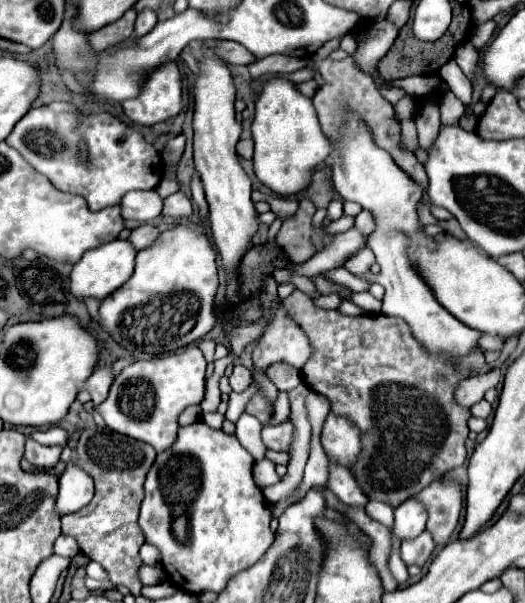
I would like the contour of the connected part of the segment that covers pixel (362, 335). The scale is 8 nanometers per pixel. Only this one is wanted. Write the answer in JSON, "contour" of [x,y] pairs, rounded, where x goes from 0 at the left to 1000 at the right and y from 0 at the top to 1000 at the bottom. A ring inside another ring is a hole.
{"contour":[[[560,481],[537,504],[541,504],[545,514],[552,517],[552,524],[579,544],[579,551],[587,554],[590,570],[594,570],[594,577],[598,577],[594,594],[590,594],[587,604],[579,604],[579,610],[575,610],[575,627],[579,627],[579,633],[590,640],[590,647],[598,647],[598,650],[606,650],[606,653],[617,653],[617,657],[632,667],[632,683],[636,683],[640,690],[663,693],[663,697],[667,697],[674,706],[682,706],[682,713],[686,713],[690,746],[686,746],[686,753],[682,753],[682,760],[678,760],[678,766],[674,766],[674,773],[670,773],[667,779],[670,779],[674,796],[678,796],[682,806],[697,816],[697,823],[701,823],[705,829],[735,833],[735,836],[743,836],[743,839],[754,842],[754,839],[762,839],[770,829],[785,826],[785,823],[796,819],[804,809],[811,809],[823,796],[830,796],[830,793],[838,793],[842,786],[850,786],[850,783],[857,783],[857,779],[880,773],[880,766],[888,763],[888,740],[884,740],[884,733],[888,733],[891,716],[895,716],[891,706],[888,706],[888,700],[891,700],[891,693],[895,693],[895,677],[872,673],[872,670],[865,667],[861,647],[865,647],[865,640],[876,633],[876,627],[891,627],[891,624],[895,624],[895,614],[899,614],[899,610],[907,610],[903,624],[930,617],[930,614],[922,614],[926,600],[922,600],[918,580],[903,580],[903,584],[895,584],[891,590],[884,590],[880,597],[869,600],[869,597],[861,597],[861,590],[853,590],[853,587],[819,587],[819,584],[800,570],[800,564],[789,561],[781,541],[777,541],[766,527],[743,527],[743,524],[731,524],[731,521],[716,521],[716,524],[659,524],[659,521],[651,521],[651,517],[644,517],[640,512],[617,514],[606,511],[606,507],[598,507],[594,494],[583,491],[583,488],[575,488],[575,484],[568,484],[568,481]],[[709,610],[716,610],[716,614],[724,610],[724,670],[720,670],[720,653],[716,653],[716,647],[720,647],[720,627],[709,624]]]}

